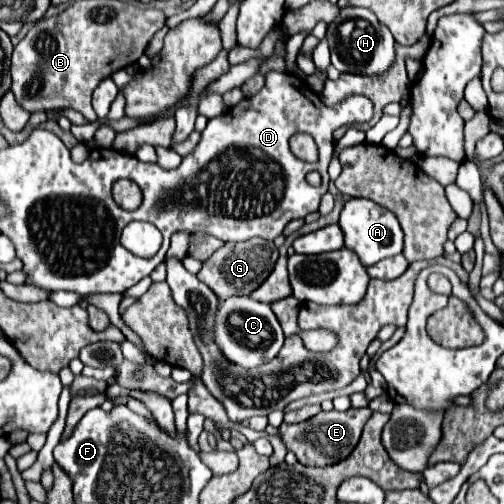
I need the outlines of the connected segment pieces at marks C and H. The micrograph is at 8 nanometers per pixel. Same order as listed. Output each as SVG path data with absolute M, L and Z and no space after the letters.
M233 296L231 300L225 300L219 304L217 312L217 332L215 340L221 348L221 352L235 364L243 368L255 368L259 364L265 364L273 360L283 346L283 330L271 310L269 304L255 302L249 296Z
M343 8L337 22L329 24L327 30L329 48L331 48L331 64L339 72L361 74L361 76L381 76L395 62L395 40L385 24L377 20L377 16L369 8Z

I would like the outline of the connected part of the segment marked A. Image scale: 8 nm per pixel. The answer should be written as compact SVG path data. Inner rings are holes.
M351 198L341 212L339 226L345 234L345 246L361 258L363 266L373 266L383 258L397 256L403 252L403 232L395 214L367 198Z

